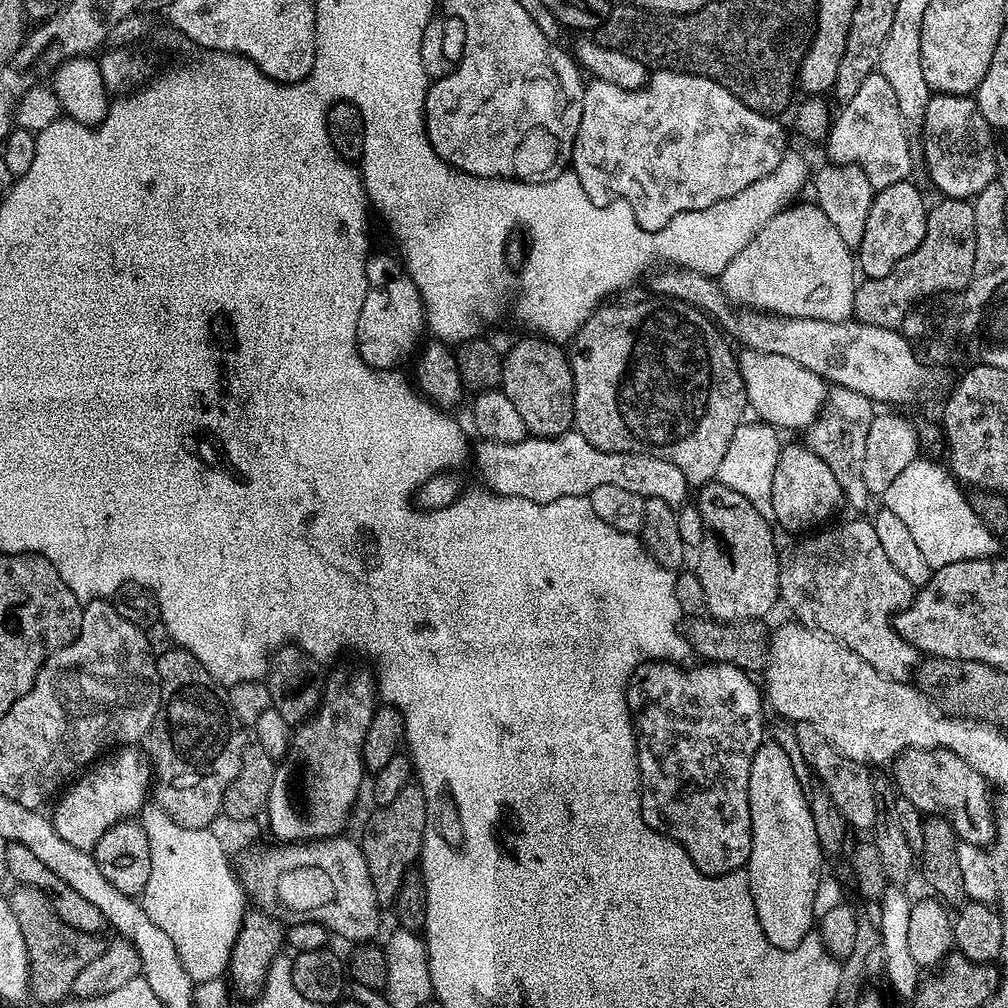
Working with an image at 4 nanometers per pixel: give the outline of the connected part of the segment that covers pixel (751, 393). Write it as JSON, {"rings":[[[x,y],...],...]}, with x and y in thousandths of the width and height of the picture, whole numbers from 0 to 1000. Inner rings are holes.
{"rings":[[[738,345],[732,356],[742,392],[742,405],[750,408],[757,420],[771,427],[800,427],[816,409],[823,385],[814,373],[808,371],[808,367],[800,367],[800,363],[792,363],[792,359],[776,355],[776,351],[756,351],[744,345]]]}

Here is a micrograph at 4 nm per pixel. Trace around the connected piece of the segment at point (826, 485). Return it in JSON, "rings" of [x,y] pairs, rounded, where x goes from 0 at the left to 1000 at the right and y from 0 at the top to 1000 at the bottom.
{"rings":[[[779,439],[773,448],[768,466],[765,488],[767,517],[782,526],[800,528],[816,521],[834,501],[837,495],[831,474],[824,469],[823,462],[808,450],[799,439]]]}

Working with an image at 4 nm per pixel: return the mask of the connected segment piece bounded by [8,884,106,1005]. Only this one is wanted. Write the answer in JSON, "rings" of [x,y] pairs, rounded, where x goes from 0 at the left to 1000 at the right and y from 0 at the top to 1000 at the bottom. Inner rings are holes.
{"rings":[[[29,877],[13,880],[8,889],[8,898],[14,903],[14,911],[22,919],[22,931],[28,943],[28,974],[33,989],[37,988],[44,996],[56,996],[68,991],[72,987],[74,971],[81,965],[93,950],[101,947],[104,934],[93,925],[73,923],[73,919],[65,919],[58,907],[54,907],[54,899],[38,883]]]}

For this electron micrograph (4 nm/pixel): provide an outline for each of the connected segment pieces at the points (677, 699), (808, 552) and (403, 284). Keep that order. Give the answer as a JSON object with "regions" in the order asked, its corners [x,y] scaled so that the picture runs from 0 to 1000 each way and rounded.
{"regions":[[[[643,655],[640,659],[634,659],[629,665],[629,669],[625,669],[623,674],[623,705],[627,707],[627,716],[631,728],[631,764],[635,767],[635,807],[641,815],[641,819],[645,819],[651,825],[656,825],[658,829],[664,829],[669,835],[673,835],[685,847],[685,851],[688,855],[688,859],[701,869],[719,869],[725,865],[733,865],[741,858],[744,851],[744,843],[746,842],[746,813],[744,812],[744,760],[748,756],[748,748],[752,748],[755,738],[759,737],[758,730],[758,702],[760,706],[760,694],[756,689],[756,683],[753,678],[749,679],[747,672],[743,668],[738,667],[735,663],[729,663],[723,659],[708,659],[698,657],[693,660],[695,663],[683,663],[684,661],[676,661],[666,657],[657,655]]],[[[864,515],[841,516],[838,520],[821,523],[823,522],[795,531],[791,540],[786,540],[779,548],[777,545],[773,549],[776,599],[790,610],[787,612],[798,622],[837,639],[847,649],[851,649],[851,653],[867,661],[867,665],[871,665],[871,669],[880,675],[904,676],[915,651],[907,641],[903,641],[903,637],[899,637],[899,633],[891,629],[885,620],[885,612],[905,599],[905,579],[899,577],[899,572],[883,559],[883,554],[879,554],[879,549],[871,539],[871,530],[867,530]]],[[[370,253],[365,259],[363,300],[359,300],[359,312],[355,312],[353,332],[353,342],[359,359],[363,359],[368,365],[382,367],[396,366],[397,360],[414,348],[418,340],[417,332],[422,332],[423,329],[421,302],[417,299],[415,288],[400,261],[390,254]]]]}

